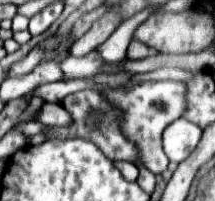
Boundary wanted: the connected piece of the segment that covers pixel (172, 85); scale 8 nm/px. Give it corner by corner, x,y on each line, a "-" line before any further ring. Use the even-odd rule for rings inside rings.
161,80
161,82
141,82
129,90
113,90
103,94
111,104
123,110
125,136
141,148
141,162
153,174
161,174
169,164
161,148
161,134
173,120
177,120
185,112
185,86
175,80

